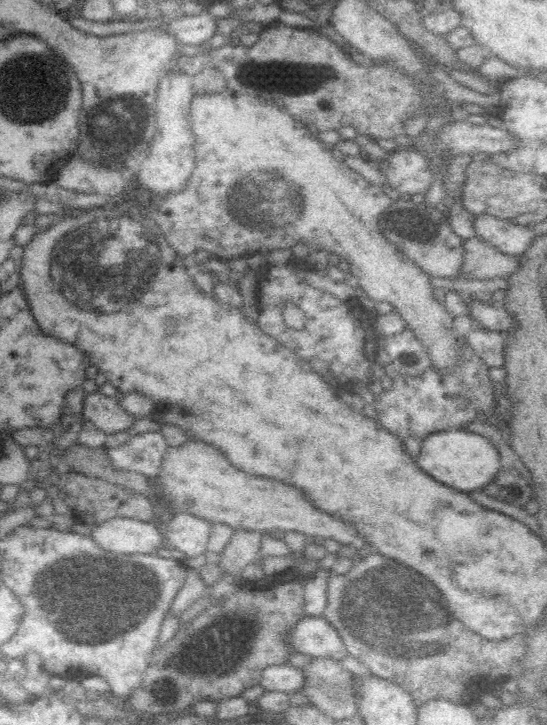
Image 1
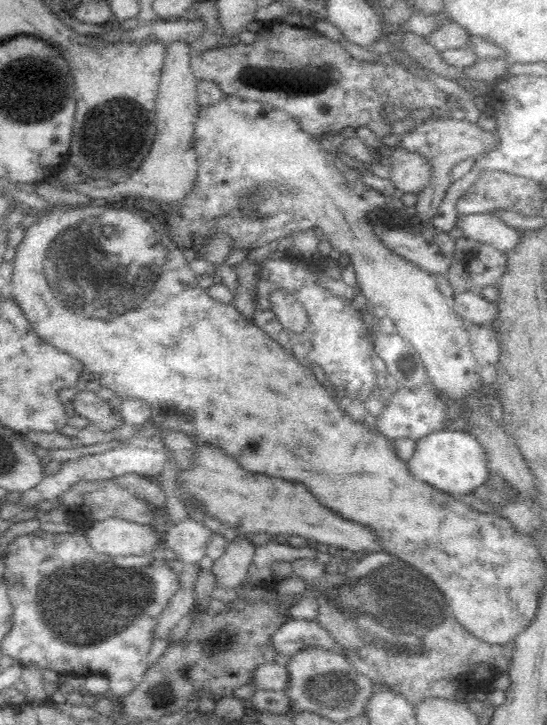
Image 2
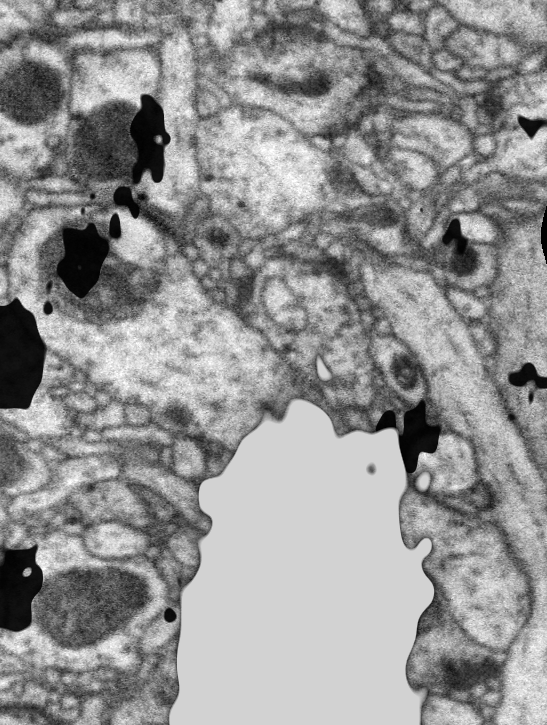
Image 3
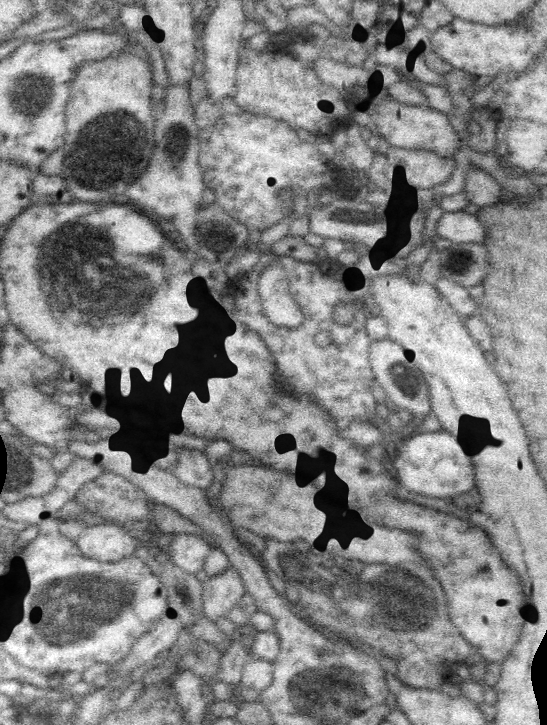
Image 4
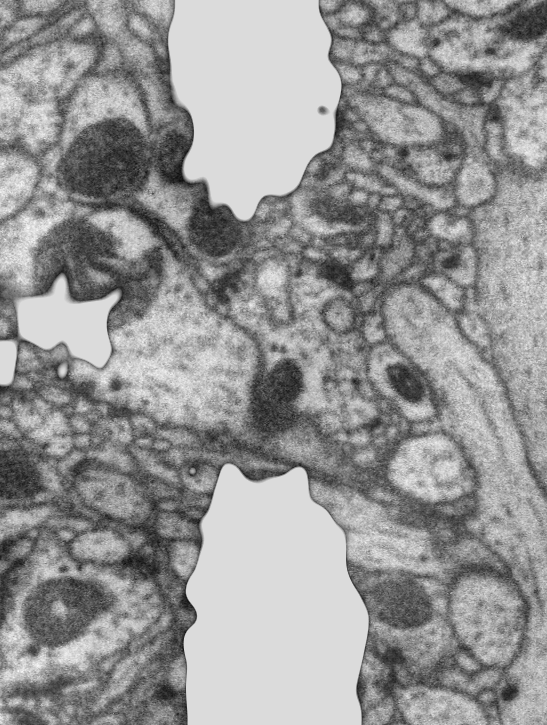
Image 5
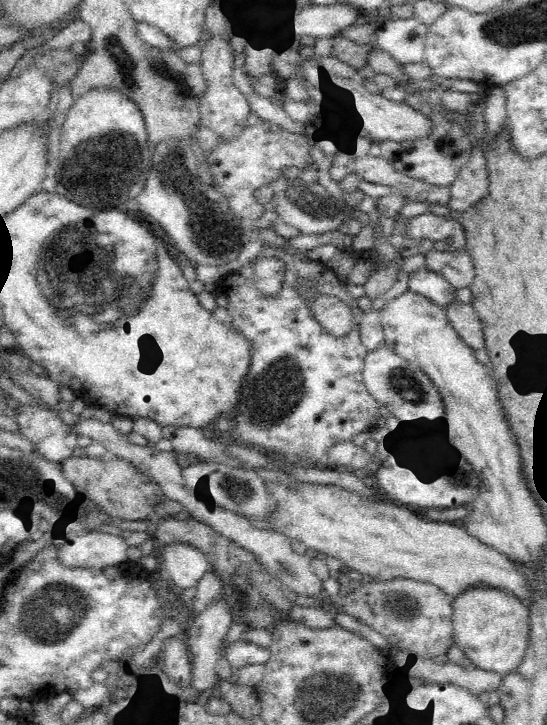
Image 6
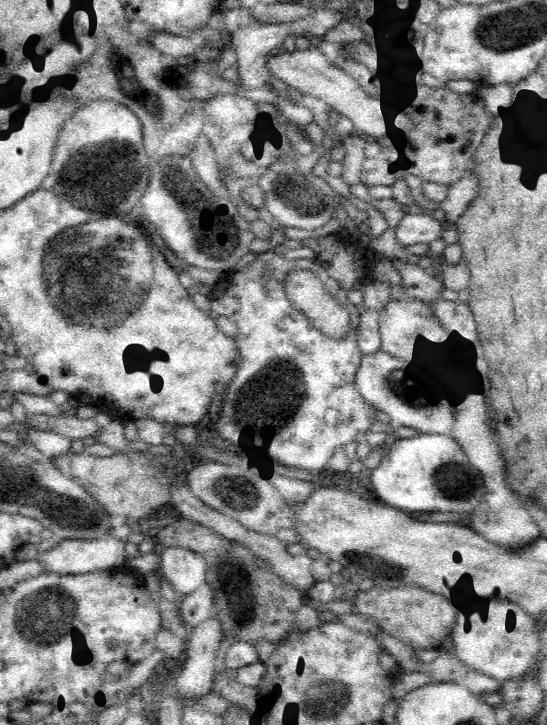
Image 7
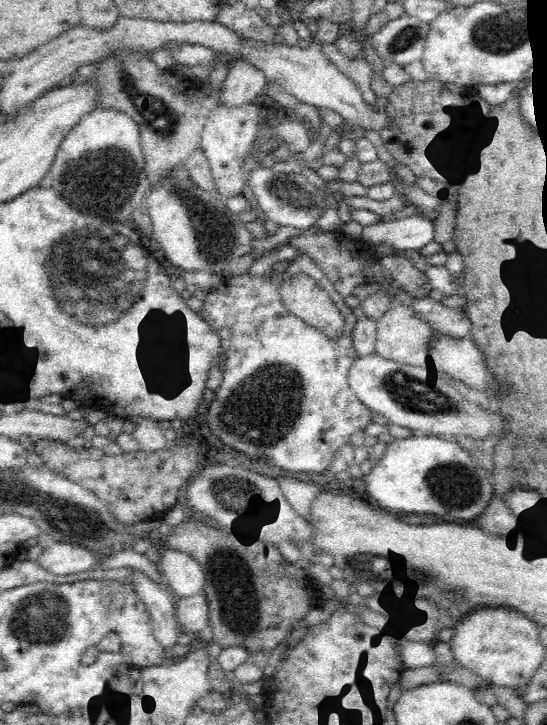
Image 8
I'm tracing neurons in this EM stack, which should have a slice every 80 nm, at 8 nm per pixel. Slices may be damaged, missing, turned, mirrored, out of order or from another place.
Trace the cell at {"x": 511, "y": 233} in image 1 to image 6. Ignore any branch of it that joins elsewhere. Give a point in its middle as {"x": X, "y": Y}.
{"x": 426, "y": 226}

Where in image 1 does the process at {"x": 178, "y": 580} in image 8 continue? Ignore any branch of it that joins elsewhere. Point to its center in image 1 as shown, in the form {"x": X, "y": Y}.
{"x": 189, "y": 534}

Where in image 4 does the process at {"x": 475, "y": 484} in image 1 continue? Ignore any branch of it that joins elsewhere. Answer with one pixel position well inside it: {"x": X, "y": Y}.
{"x": 435, "y": 464}

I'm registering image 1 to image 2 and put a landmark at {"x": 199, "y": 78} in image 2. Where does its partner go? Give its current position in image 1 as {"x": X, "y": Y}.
{"x": 199, "y": 78}

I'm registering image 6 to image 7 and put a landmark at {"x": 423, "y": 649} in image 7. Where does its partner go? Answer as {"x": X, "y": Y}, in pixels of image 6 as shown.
{"x": 423, "y": 649}

